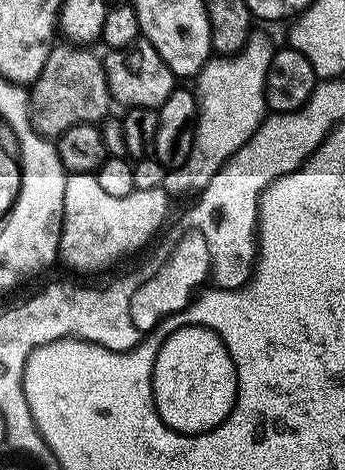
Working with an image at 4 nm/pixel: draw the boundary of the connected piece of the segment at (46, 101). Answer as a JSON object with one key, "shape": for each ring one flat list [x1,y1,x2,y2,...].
{"shape":[[78,46,63,47,53,47,46,58,46,66,42,66,42,74,38,74,28,93,32,125,40,135,49,138,59,138,72,126,96,124,109,115,110,93,103,59,99,55,96,57,92,50]]}

